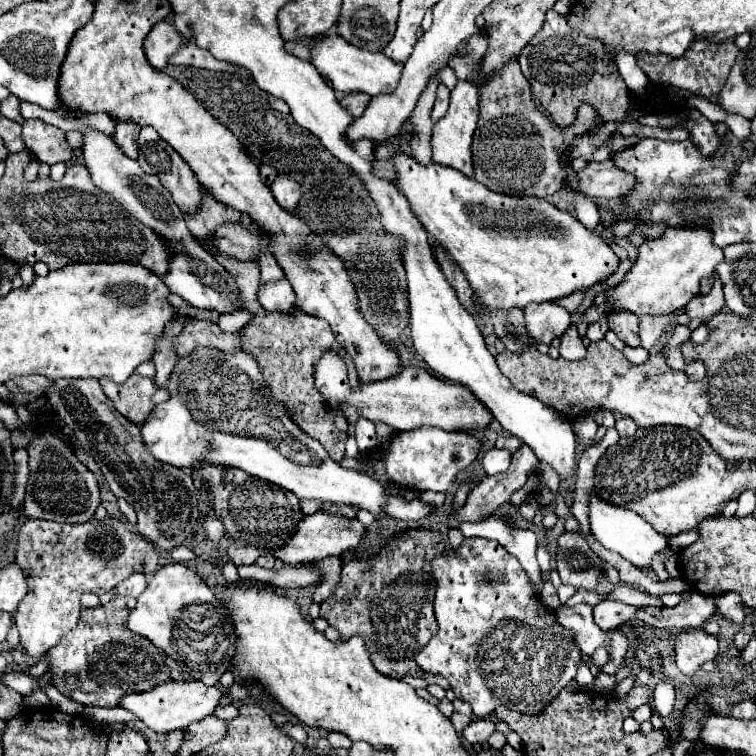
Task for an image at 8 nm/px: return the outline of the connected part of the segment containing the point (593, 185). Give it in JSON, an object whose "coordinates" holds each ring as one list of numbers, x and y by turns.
{"coordinates":[[612,160,590,162,576,176,578,176,578,188,590,198,606,198,606,200,620,198,626,196,636,186,636,180,632,180,628,172,616,168]]}

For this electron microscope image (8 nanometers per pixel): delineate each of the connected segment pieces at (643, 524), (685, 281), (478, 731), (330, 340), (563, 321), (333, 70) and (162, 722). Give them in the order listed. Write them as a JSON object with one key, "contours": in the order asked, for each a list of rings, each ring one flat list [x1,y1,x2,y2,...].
{"contours":[[[594,490,590,492,588,498,588,516,590,516,590,530,596,536,596,540,604,548,620,554,638,568,650,568,650,558,668,546,668,540,660,532,656,532,640,514,618,504,608,504,608,500,602,500]],[[666,228,664,236,656,240,646,240,638,248,638,260,628,270,624,280,608,288,608,308,590,306,586,310,586,322,596,322,596,314,612,312,618,308,630,310,636,316,642,314,668,314,684,308,698,292,704,278,714,278,716,264,724,260,724,248,712,244,712,228]],[[474,720,474,722,470,722,466,728,464,728,464,732,462,732,462,736,470,742,470,744,482,744,482,742,486,742,488,738,490,738,490,734,496,730,496,724,492,722,492,720]],[[216,256,216,260,220,264,224,264,224,268,228,272,232,272,232,276,236,278,238,288,240,288,244,308,252,310,256,314,256,318,254,318,254,322,250,322,244,328,242,338,234,338,232,334,222,332,216,324,210,324,210,322,188,320,188,324,184,324,184,328,180,330,180,336,176,336,178,356,190,354,196,346,212,346,212,348,220,348,222,352,234,352,236,348,242,348,244,352,252,352,264,372,264,378,268,382,270,390,274,392,276,402,280,402,288,410,288,414,292,416,292,420,298,424,300,430,304,430,308,436,316,438,328,450,332,460,342,460,344,458,344,442,348,438,348,434,346,434,348,422,344,420,344,416,340,412,330,410,318,398,318,392,314,386,314,364,324,352,336,352,342,356,342,360,346,362,346,366,350,370,350,384,358,386,360,380,358,380,354,362,340,348,340,344,334,338,334,332,330,330,326,320,310,316,306,312,300,312,298,308,290,308,288,314,267,312,258,304,256,292,258,292,260,268,256,262,238,262,238,260,228,260,224,256]],[[556,302,528,304,524,308,526,330,536,344,550,344,570,326,570,314]],[[324,34,318,36,312,44,312,56,310,62,314,64,314,68,326,78,330,80,334,90,340,92,366,92,370,96,378,96,378,94,386,94,392,92,400,80,400,72,402,72,402,64,390,60,388,56,384,56,382,52,368,52,364,48,356,48,354,44,346,42,340,34]],[[168,680,168,682,158,684,156,688,152,688,148,692,142,692,142,694,126,694,120,700,120,706,126,708,126,710,130,710,136,718,140,718,154,732,168,734,172,730,182,730,188,724,210,716,214,712,214,708,216,708,220,696,222,696,220,688,200,684,198,680,194,680,194,682]]]}

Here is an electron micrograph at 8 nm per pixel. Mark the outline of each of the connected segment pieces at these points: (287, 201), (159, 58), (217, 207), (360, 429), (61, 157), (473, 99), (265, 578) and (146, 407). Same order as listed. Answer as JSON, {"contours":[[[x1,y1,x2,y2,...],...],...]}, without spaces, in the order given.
{"contours":[[[280,172,274,178,274,182,270,184,270,190,272,190,276,202,290,212,296,208,300,196,302,196,302,184,290,172]],[[164,20,158,22,152,32,144,40,144,52,148,56,148,62,156,68,162,70,170,64,170,58,184,46,182,36,176,32,174,24]],[[202,194,202,202,200,208,194,214,184,214,188,230,192,232,192,236,196,238,206,238,208,234,214,232,214,228,222,222,238,222,240,220,240,212,236,212,234,208,228,208,226,204,218,202,216,198,212,198,210,194]],[[360,418,356,422,356,432,354,432,354,438,358,442,358,448,360,452,368,452,372,448,378,446,378,438,376,438,376,430,374,430,374,424,366,418]],[[24,120,22,140,38,160,50,166,56,162,68,162,72,156,72,148,66,144,64,132,42,120]],[[458,80,458,84,454,86,454,90,450,94,450,108,448,108,446,116,440,118,434,124,434,132,432,132,432,160,436,164,450,166,450,168,460,170,466,176,472,176,474,168,472,168,470,146,472,146,472,136,474,136,474,130,476,130,476,122,478,122,478,112,480,112,478,88,470,80]],[[252,564,252,566,238,566,238,574,244,580,258,580,278,588,310,588,320,582,320,568,316,564,286,566,280,570,266,570]],[[136,372,124,384,114,384,108,378,100,378,100,386,112,400,114,408,134,424,142,424,156,404,170,398,166,388,156,386,154,380,144,378]]]}

